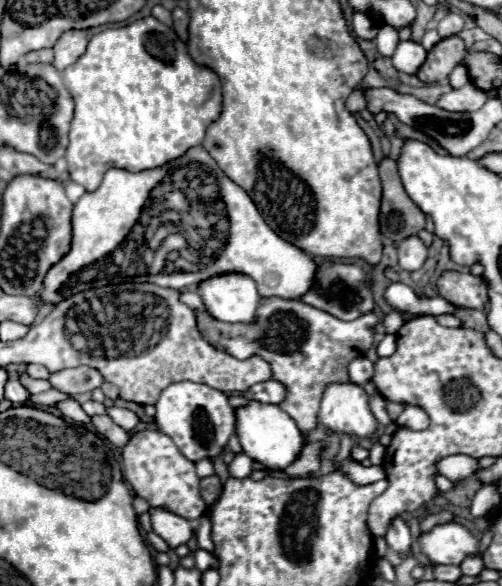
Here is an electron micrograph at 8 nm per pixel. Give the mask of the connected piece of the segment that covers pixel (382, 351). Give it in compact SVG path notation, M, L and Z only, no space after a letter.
M386 334L384 340L376 346L378 358L388 358L394 354L394 350L396 350L396 336L394 334Z

